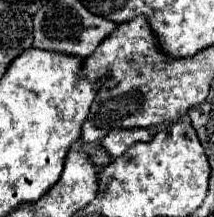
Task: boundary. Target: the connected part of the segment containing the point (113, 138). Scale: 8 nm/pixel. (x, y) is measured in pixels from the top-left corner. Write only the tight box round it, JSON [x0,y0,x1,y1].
[101,125,165,159]

